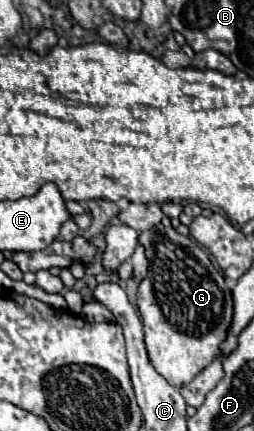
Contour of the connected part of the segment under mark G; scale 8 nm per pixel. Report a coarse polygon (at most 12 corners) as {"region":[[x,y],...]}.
{"region":[[139,232],[155,370],[175,388],[219,352],[233,300],[191,236]]}

